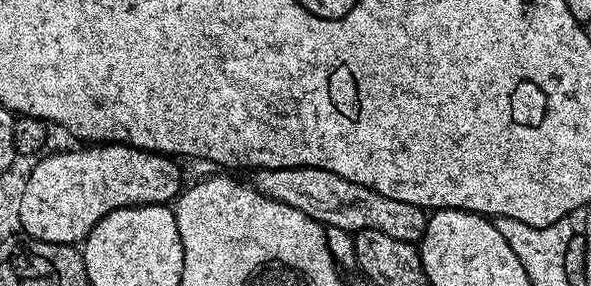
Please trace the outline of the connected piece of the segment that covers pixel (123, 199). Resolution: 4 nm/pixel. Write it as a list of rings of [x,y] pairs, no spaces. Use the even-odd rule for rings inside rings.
[[[92,144],[92,152],[85,152],[82,149],[85,147],[82,146],[76,147],[80,148],[74,149],[73,152],[56,152],[53,156],[41,155],[37,168],[30,174],[26,190],[23,191],[21,226],[27,235],[36,240],[79,245],[113,208],[138,206],[149,202],[172,202],[182,191],[180,168],[176,165],[179,163],[171,156],[161,156],[159,152],[147,152],[129,144]]]

